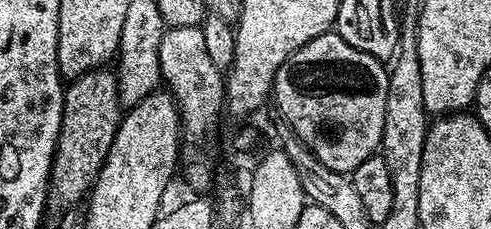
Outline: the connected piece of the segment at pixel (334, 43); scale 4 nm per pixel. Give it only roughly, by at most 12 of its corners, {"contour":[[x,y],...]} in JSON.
{"contour":[[335,30],[278,70],[276,108],[330,170],[377,155],[385,61]]}

